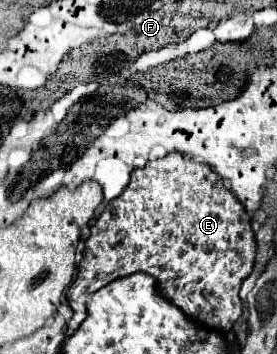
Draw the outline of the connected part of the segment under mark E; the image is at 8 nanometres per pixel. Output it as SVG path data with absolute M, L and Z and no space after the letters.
M172 151L168 153L166 157L162 159L156 159L156 161L148 161L146 167L142 169L134 169L132 171L132 177L130 177L130 183L128 187L122 191L120 197L116 197L114 201L110 201L106 205L106 209L100 213L100 217L96 219L96 223L92 225L92 235L86 239L86 249L82 253L82 261L80 261L80 267L78 267L78 277L74 279L72 287L68 289L66 297L68 297L68 303L70 307L74 309L74 317L68 325L68 333L74 333L74 327L78 327L84 319L86 319L86 297L98 289L102 289L104 285L108 285L110 281L114 281L116 277L126 277L130 273L136 273L136 271L146 271L150 273L156 281L158 281L158 287L162 289L162 295L164 297L170 297L170 301L174 301L184 313L190 313L190 317L194 317L196 321L202 321L202 325L210 325L212 329L222 329L224 333L232 331L232 325L238 321L238 317L242 315L242 305L240 305L240 297L238 297L238 291L242 287L242 281L252 273L254 269L254 259L256 259L256 239L254 239L254 231L250 227L250 217L244 209L244 205L234 197L232 191L228 191L224 185L222 185L222 177L218 177L218 173L214 173L210 169L210 165L206 163L196 163L194 159L186 159L180 151Z

